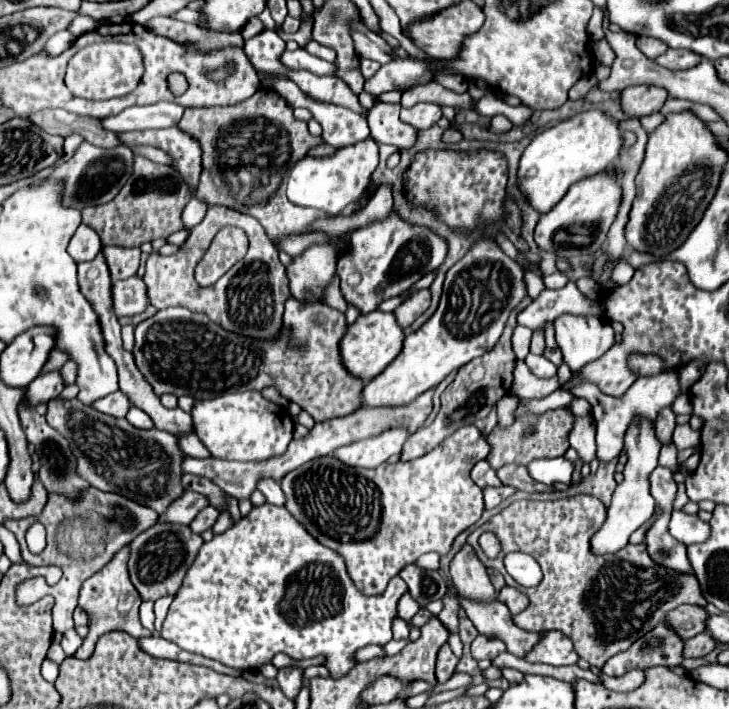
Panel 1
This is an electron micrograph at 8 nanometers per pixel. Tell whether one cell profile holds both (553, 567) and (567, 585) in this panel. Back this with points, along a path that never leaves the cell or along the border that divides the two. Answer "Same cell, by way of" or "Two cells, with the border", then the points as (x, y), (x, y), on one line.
Same cell, by way of (560, 575)

